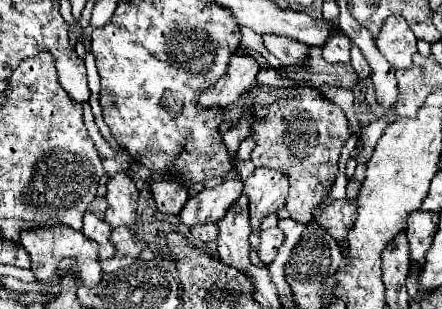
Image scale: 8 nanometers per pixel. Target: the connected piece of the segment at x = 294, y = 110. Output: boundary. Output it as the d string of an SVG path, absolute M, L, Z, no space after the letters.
M263 87L259 93L247 93L245 101L245 107L251 109L253 119L251 137L257 139L257 147L251 153L253 165L277 167L287 171L287 211L291 213L291 219L309 223L313 219L313 207L327 197L331 185L335 183L341 149L351 135L341 107L335 103L327 103L327 99L321 99L319 93L295 93L293 89L285 87Z

